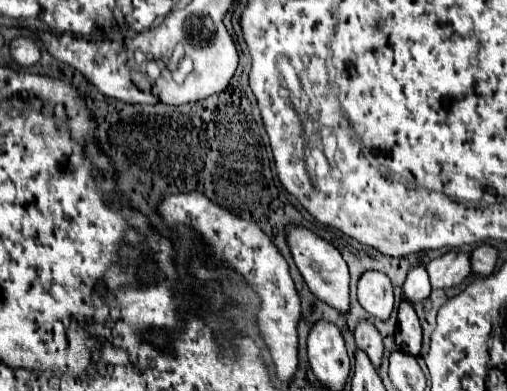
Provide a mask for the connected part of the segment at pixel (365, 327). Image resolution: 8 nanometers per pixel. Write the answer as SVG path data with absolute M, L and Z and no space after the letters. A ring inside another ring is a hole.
M361 321L357 325L357 329L355 329L355 343L357 343L357 349L367 353L367 357L373 363L373 367L379 369L381 361L383 361L383 341L381 341L379 331L369 321Z

